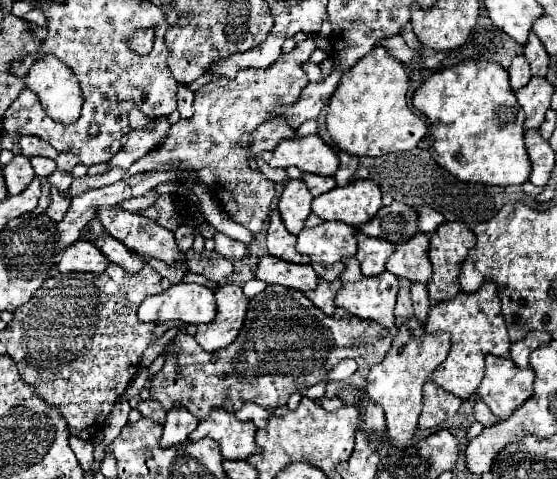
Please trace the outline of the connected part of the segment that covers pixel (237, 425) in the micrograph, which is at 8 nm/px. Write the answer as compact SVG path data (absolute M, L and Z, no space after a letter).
M213 410L209 418L199 422L189 440L199 442L203 438L211 438L219 444L225 460L245 460L247 456L259 452L255 430L257 428L253 422L239 422L225 410Z

